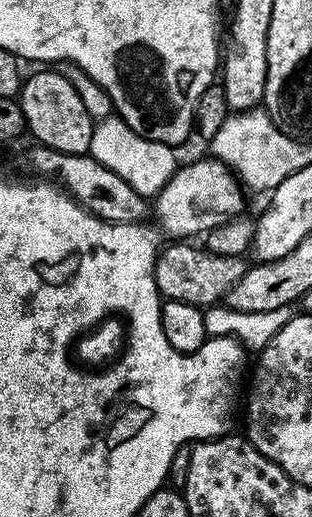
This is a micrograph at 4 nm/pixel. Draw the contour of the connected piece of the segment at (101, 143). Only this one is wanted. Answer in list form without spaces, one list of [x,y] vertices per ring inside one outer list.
[[[111,117],[95,122],[89,154],[100,165],[112,169],[116,177],[128,181],[136,193],[147,197],[156,197],[168,185],[180,166],[180,160],[174,156],[175,148],[168,143],[152,141],[140,133],[136,133],[121,117]]]

